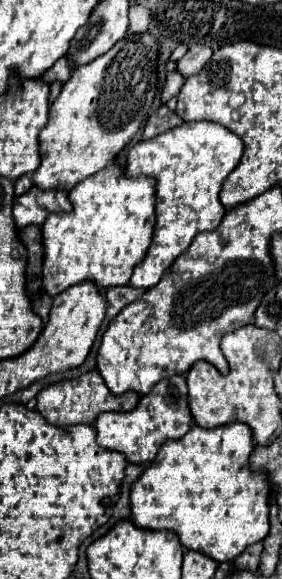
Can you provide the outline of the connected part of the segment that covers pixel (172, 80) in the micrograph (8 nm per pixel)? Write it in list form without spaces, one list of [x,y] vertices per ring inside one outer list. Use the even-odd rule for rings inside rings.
[[[170,72],[164,82],[164,88],[162,88],[162,104],[166,104],[170,98],[174,98],[180,92],[182,84],[184,84],[184,78],[178,72]]]

